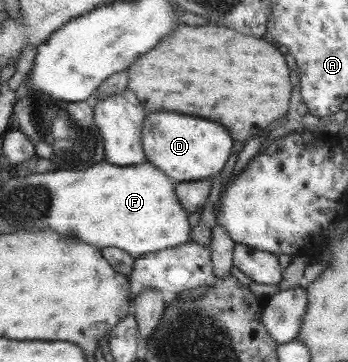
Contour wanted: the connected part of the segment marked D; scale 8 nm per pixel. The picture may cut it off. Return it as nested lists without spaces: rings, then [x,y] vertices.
[[[177,112],[148,113],[143,142],[148,162],[163,169],[177,184],[217,177],[235,148],[235,140],[221,124]]]

